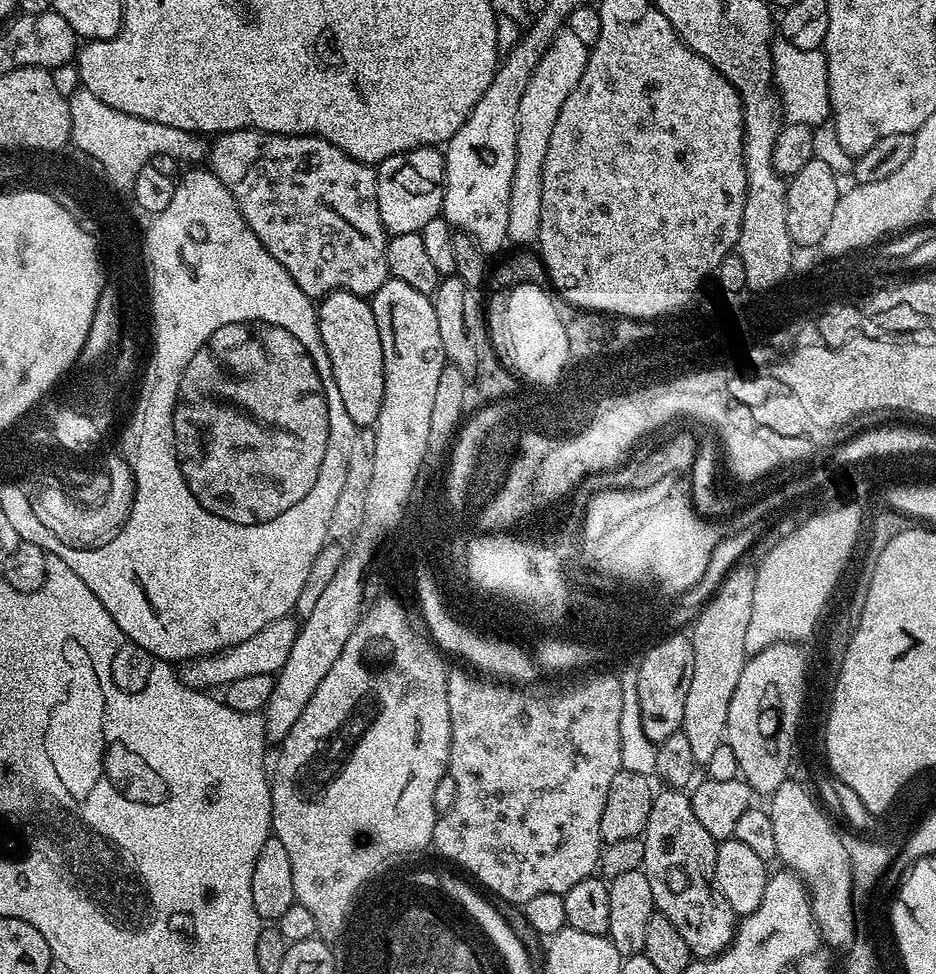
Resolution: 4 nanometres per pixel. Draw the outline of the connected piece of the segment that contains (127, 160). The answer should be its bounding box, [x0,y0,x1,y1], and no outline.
[68,86,206,185]

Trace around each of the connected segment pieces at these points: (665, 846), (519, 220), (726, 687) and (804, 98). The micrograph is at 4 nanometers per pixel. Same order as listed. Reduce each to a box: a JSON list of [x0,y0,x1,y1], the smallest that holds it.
[[644,787,738,957],[506,30,589,246],[682,562,756,766],[772,38,829,130]]

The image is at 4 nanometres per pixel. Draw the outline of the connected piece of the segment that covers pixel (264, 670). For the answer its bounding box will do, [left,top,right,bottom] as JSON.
[178,615,298,690]

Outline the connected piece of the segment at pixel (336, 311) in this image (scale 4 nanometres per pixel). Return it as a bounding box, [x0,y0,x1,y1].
[316,292,384,430]

